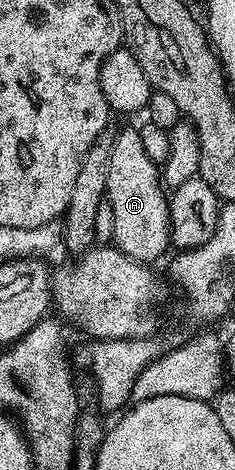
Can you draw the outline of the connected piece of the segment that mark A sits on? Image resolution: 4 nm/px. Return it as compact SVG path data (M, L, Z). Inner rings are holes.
M126 127L114 136L112 145L112 162L108 164L108 185L106 186L106 202L112 205L112 229L114 237L113 246L117 247L128 257L138 263L153 264L153 259L158 259L165 253L166 247L171 246L170 241L170 205L167 192L160 174L159 164L144 153L144 145L140 145L138 127Z

